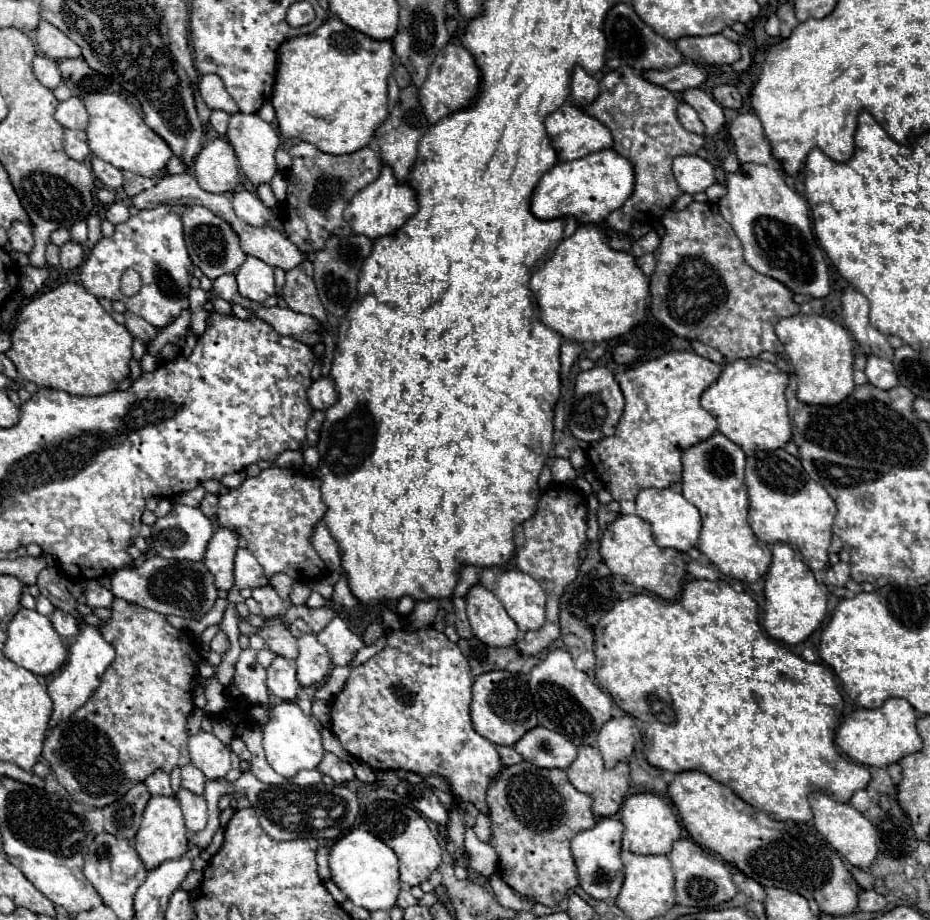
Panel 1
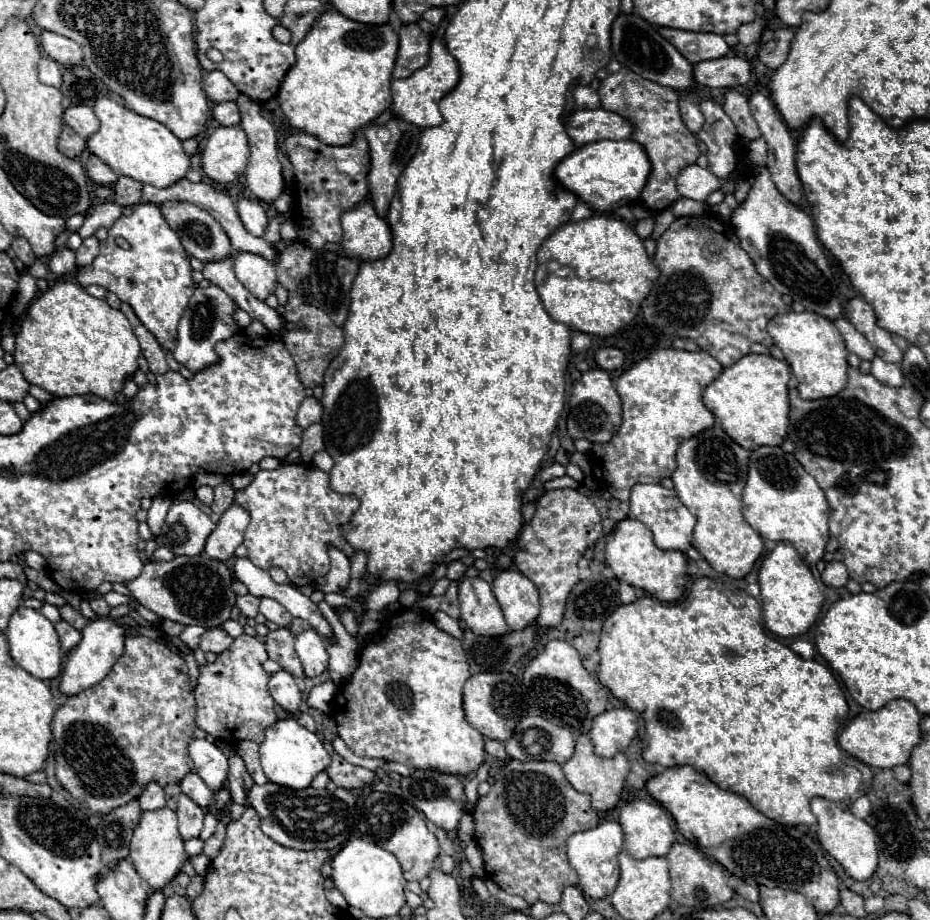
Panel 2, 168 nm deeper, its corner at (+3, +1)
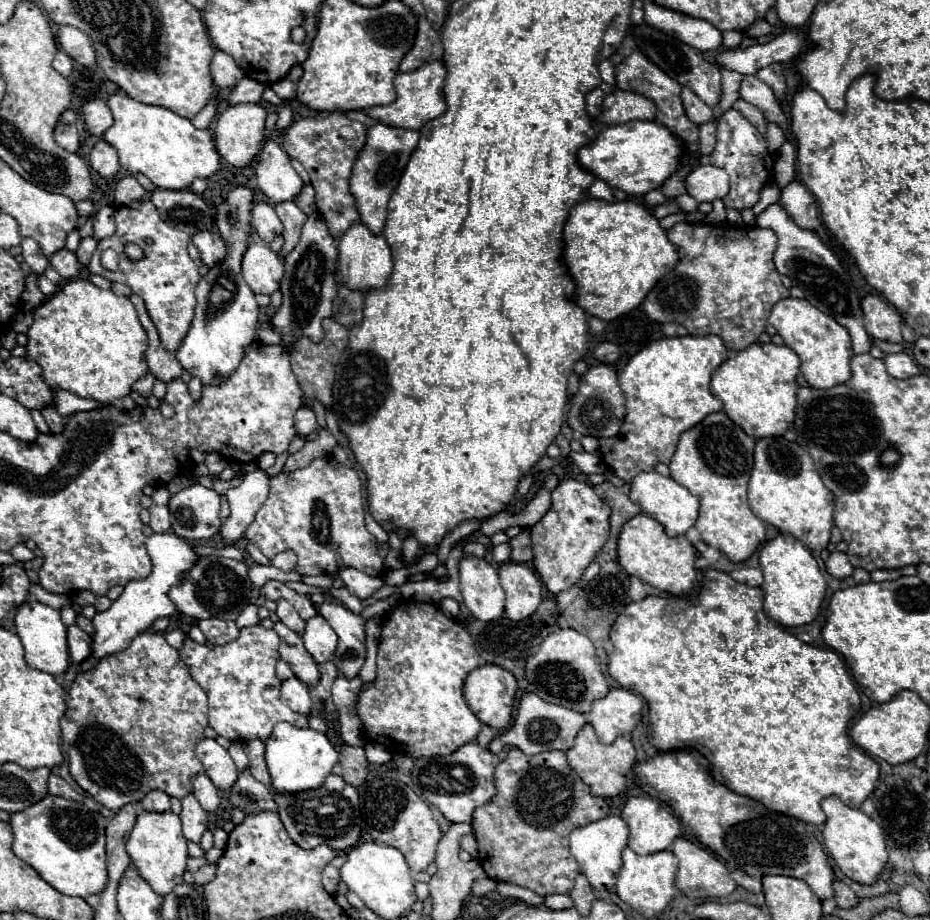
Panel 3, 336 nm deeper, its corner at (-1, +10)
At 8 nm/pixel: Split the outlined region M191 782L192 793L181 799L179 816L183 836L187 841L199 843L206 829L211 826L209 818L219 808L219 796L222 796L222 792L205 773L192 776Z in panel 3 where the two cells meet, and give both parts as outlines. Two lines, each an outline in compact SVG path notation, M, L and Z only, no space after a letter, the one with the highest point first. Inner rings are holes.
M205 773L192 776L191 782L192 794L195 795L199 804L202 804L204 810L209 815L213 815L213 812L219 808L219 796L222 796L222 792L215 787Z
M192 793L181 799L181 805L179 816L182 822L183 836L187 841L199 843L206 829L211 826L209 823L211 816Z

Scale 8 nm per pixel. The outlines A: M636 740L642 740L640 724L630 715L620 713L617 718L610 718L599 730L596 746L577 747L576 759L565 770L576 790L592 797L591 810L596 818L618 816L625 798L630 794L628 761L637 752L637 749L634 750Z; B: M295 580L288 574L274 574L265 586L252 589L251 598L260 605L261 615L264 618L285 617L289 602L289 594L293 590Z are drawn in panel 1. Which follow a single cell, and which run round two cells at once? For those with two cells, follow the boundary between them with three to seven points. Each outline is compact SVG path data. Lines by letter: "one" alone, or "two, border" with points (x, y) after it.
A: two, border (596, 746), (603, 764), (607, 768), (611, 768), (619, 761), (627, 762)
B: two, border (269, 582), (271, 587), (284, 600), (288, 601)

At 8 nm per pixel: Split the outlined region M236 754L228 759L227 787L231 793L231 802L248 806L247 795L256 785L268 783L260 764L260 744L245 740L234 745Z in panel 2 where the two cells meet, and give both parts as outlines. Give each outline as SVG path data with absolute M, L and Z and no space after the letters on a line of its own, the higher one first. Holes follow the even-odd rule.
M245 740L238 742L234 746L236 754L243 758L245 768L247 768L247 772L251 775L254 784L265 785L265 783L268 783L260 764L260 744L257 744L255 741Z
M234 754L228 759L227 787L231 793L231 802L248 806L247 795L254 786L254 781L245 768L245 762L239 755Z

